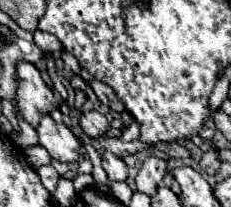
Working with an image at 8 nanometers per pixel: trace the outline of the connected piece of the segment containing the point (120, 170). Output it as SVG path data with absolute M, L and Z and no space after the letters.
M103 152L103 168L111 180L127 180L127 164L113 152Z

